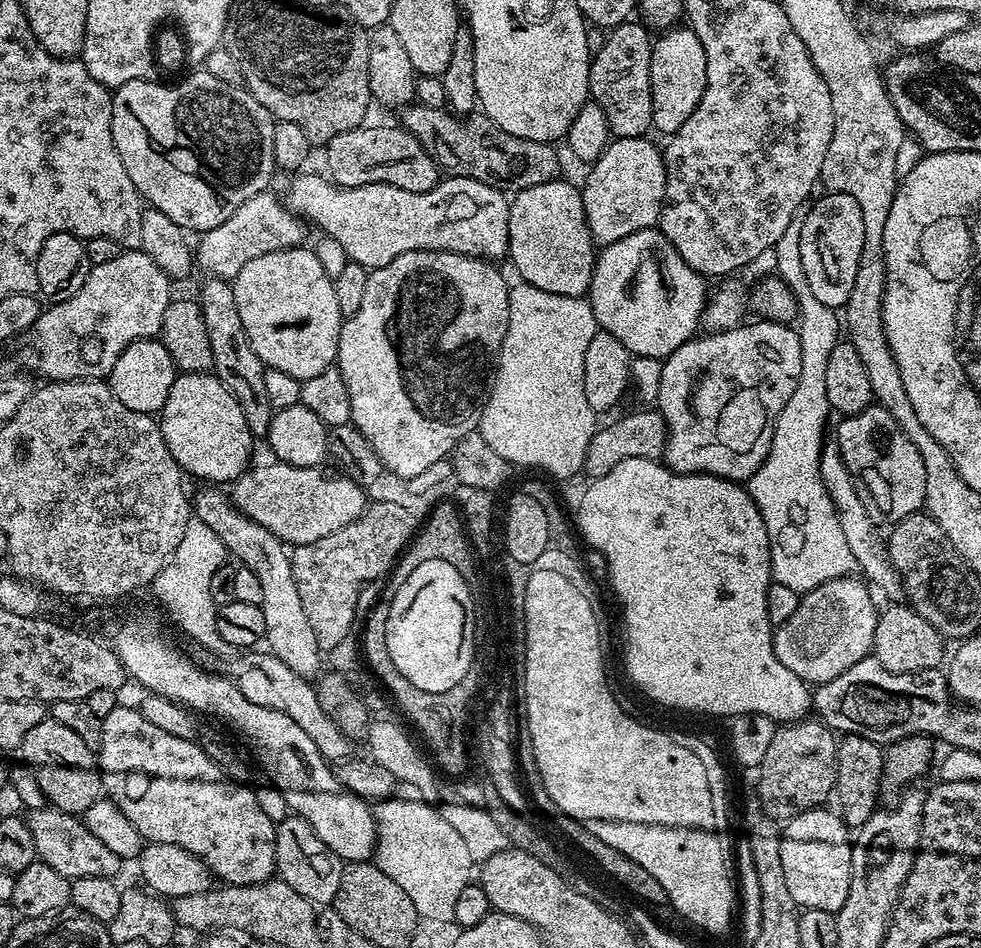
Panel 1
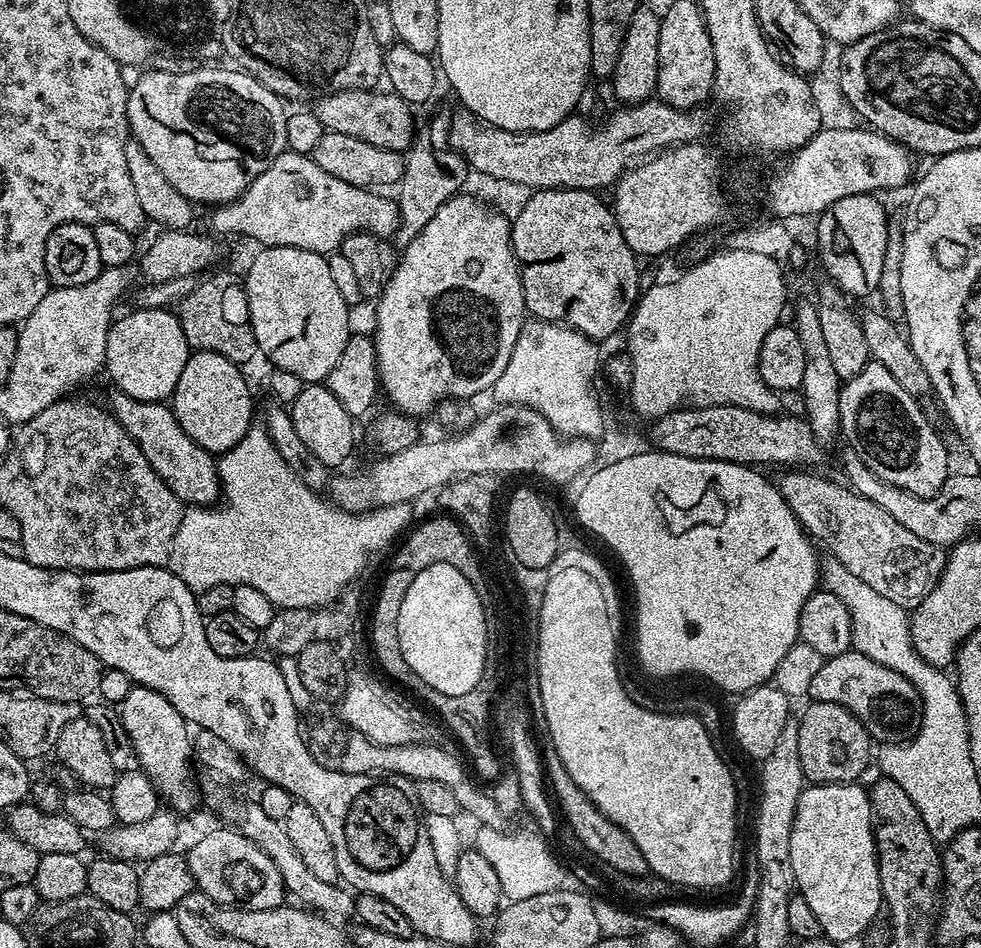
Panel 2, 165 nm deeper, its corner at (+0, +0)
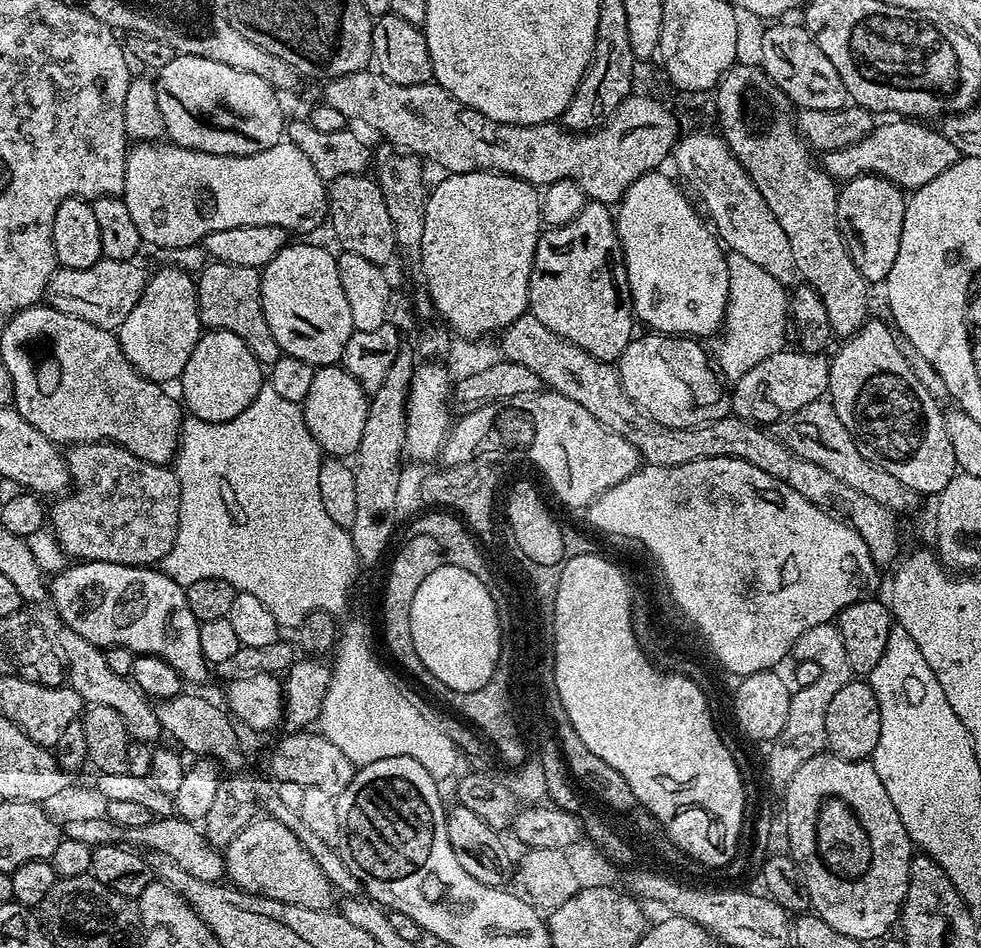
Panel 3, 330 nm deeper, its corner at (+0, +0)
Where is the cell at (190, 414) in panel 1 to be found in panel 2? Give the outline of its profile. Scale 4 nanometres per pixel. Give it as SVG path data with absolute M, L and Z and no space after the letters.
M193 351L186 366L182 366L182 378L172 392L170 407L182 430L213 454L229 452L253 427L252 392L243 376L241 365L222 358L222 354Z

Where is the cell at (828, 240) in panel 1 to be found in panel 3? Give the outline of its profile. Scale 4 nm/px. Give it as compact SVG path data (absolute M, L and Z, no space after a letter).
M856 176L837 191L836 201L838 226L850 250L850 258L854 258L854 266L858 266L862 278L870 282L887 281L902 242L905 189L881 176Z

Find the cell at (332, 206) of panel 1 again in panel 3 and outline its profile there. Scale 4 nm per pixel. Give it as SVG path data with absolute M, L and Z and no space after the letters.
M140 142L135 145L128 153L128 161L126 162L126 182L124 183L124 191L122 199L126 202L126 206L130 210L130 214L134 217L134 222L138 225L138 234L141 241L145 245L153 244L156 250L162 248L173 248L174 246L190 246L191 244L199 244L204 237L214 234L218 230L226 230L234 226L282 226L288 233L296 234L296 232L312 232L320 223L325 223L328 216L328 193L326 191L326 182L318 174L318 170L314 170L314 166L310 166L310 158L306 158L306 154L302 154L302 150L298 150L298 146L281 142L270 146L270 150L262 150L258 154L250 154L249 156L223 156L222 154L206 154L205 152L196 152L193 148L183 148L171 142Z

